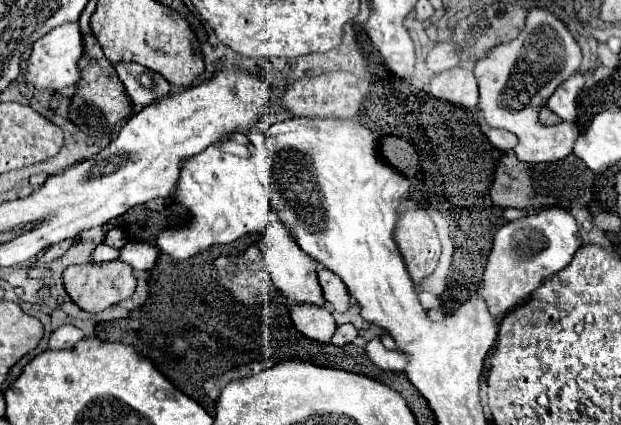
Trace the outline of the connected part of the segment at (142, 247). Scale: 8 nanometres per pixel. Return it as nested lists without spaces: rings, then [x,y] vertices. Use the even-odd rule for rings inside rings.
[[[128,243],[120,249],[120,255],[118,255],[120,261],[126,261],[128,265],[142,271],[152,269],[156,257],[158,257],[158,249],[148,243]]]

